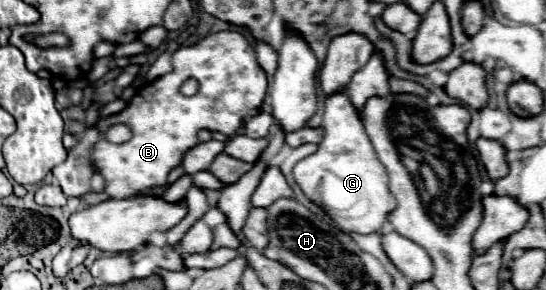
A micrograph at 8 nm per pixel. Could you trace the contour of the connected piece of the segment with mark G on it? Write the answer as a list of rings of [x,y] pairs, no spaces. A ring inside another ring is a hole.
[[[347,91],[325,97],[323,127],[325,137],[321,139],[317,153],[305,157],[295,165],[295,181],[311,201],[315,201],[329,213],[339,229],[349,233],[381,231],[387,213],[395,209],[395,199],[387,187],[385,167],[379,163],[373,151],[373,145],[363,129],[359,111],[349,101]]]

